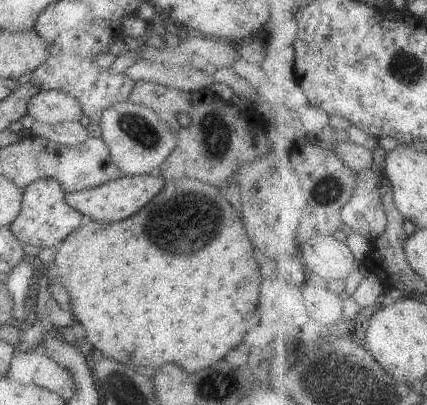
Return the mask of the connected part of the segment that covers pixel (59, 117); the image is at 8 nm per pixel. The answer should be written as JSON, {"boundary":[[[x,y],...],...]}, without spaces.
{"boundary":[[[52,89],[33,95],[28,102],[27,114],[34,120],[49,125],[78,124],[78,120],[83,115],[83,108],[78,100],[70,94]]]}

